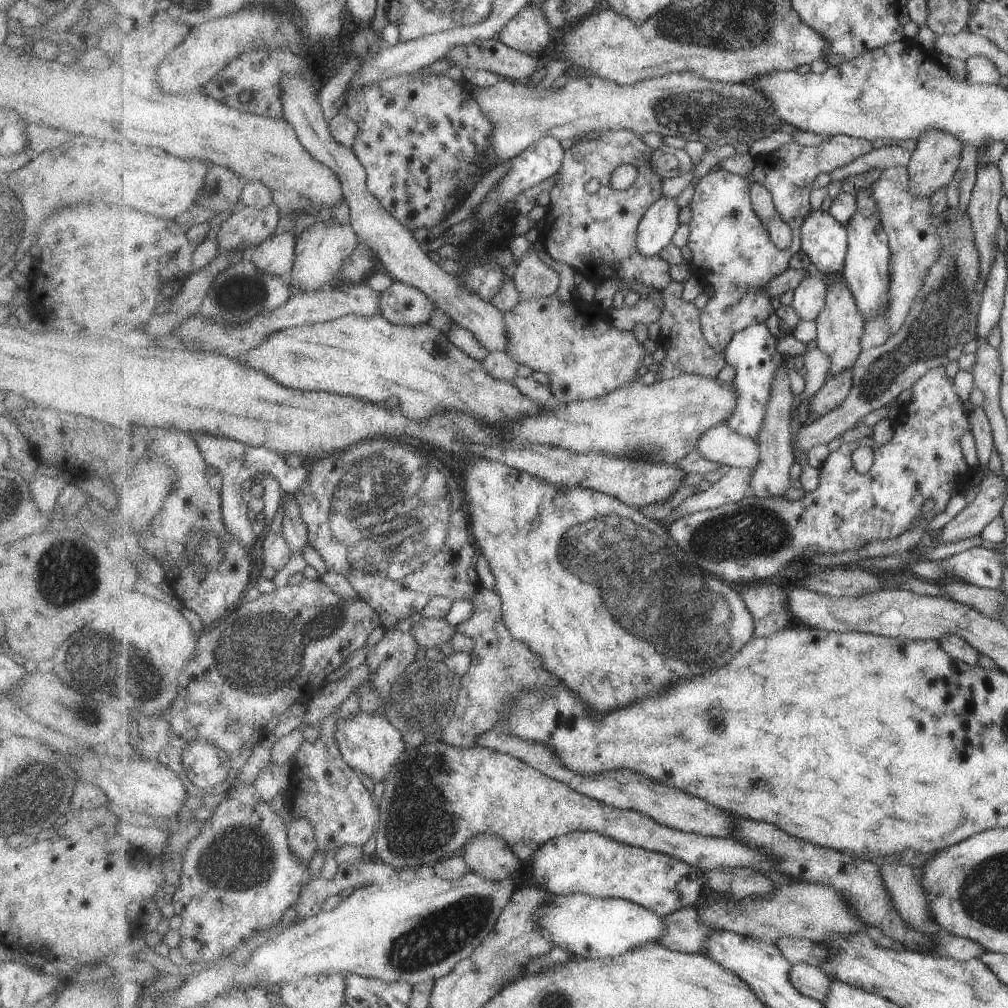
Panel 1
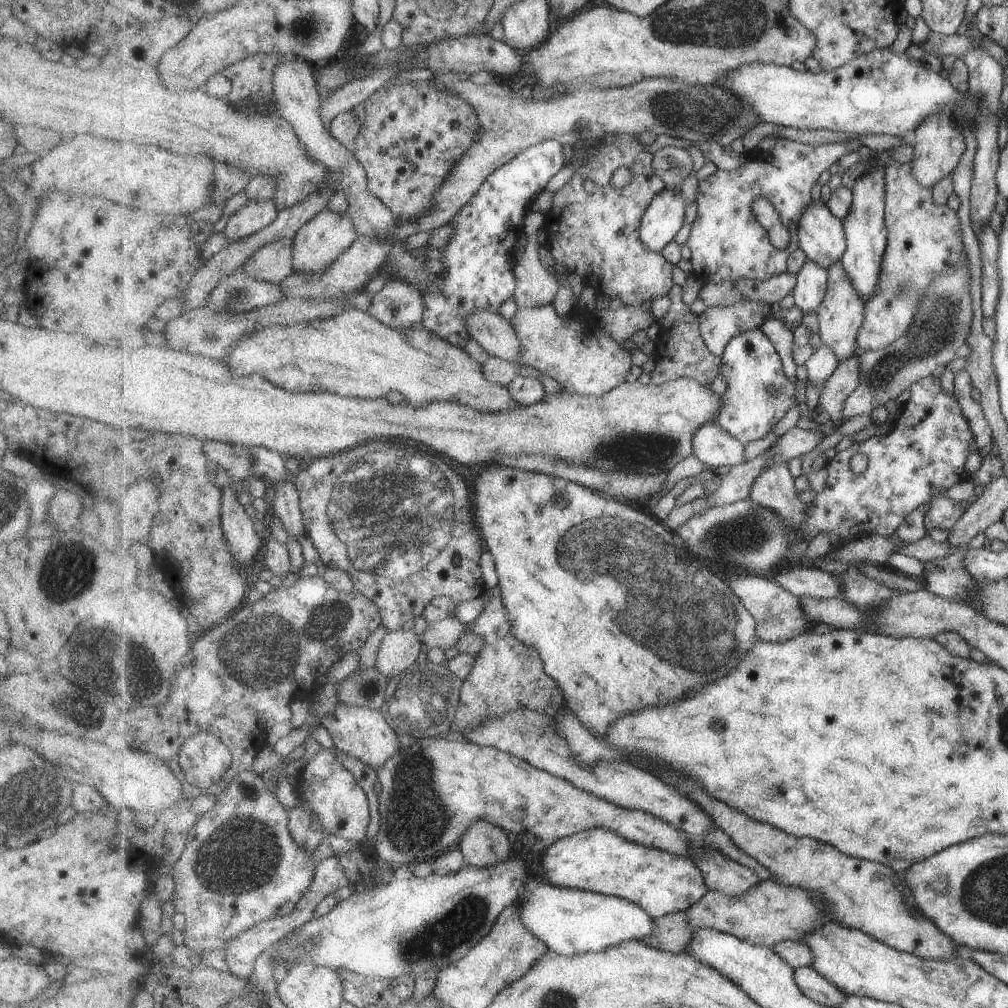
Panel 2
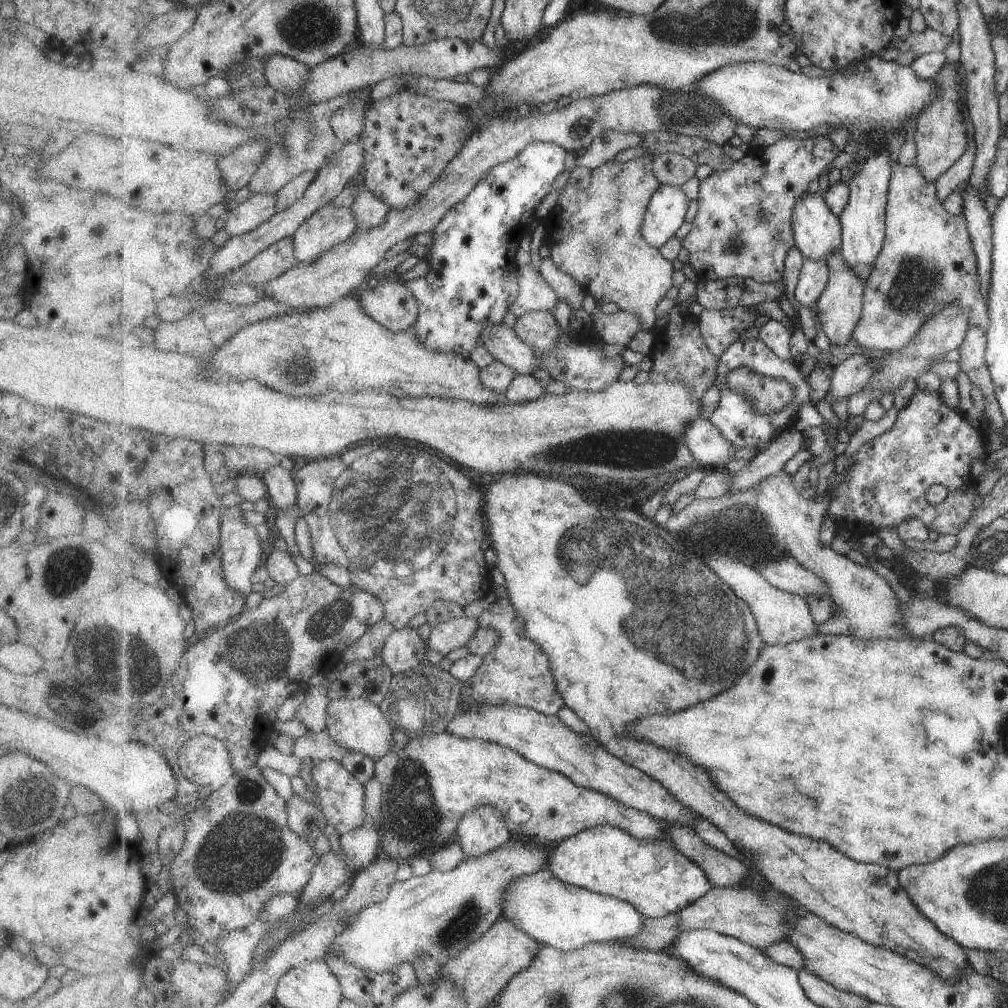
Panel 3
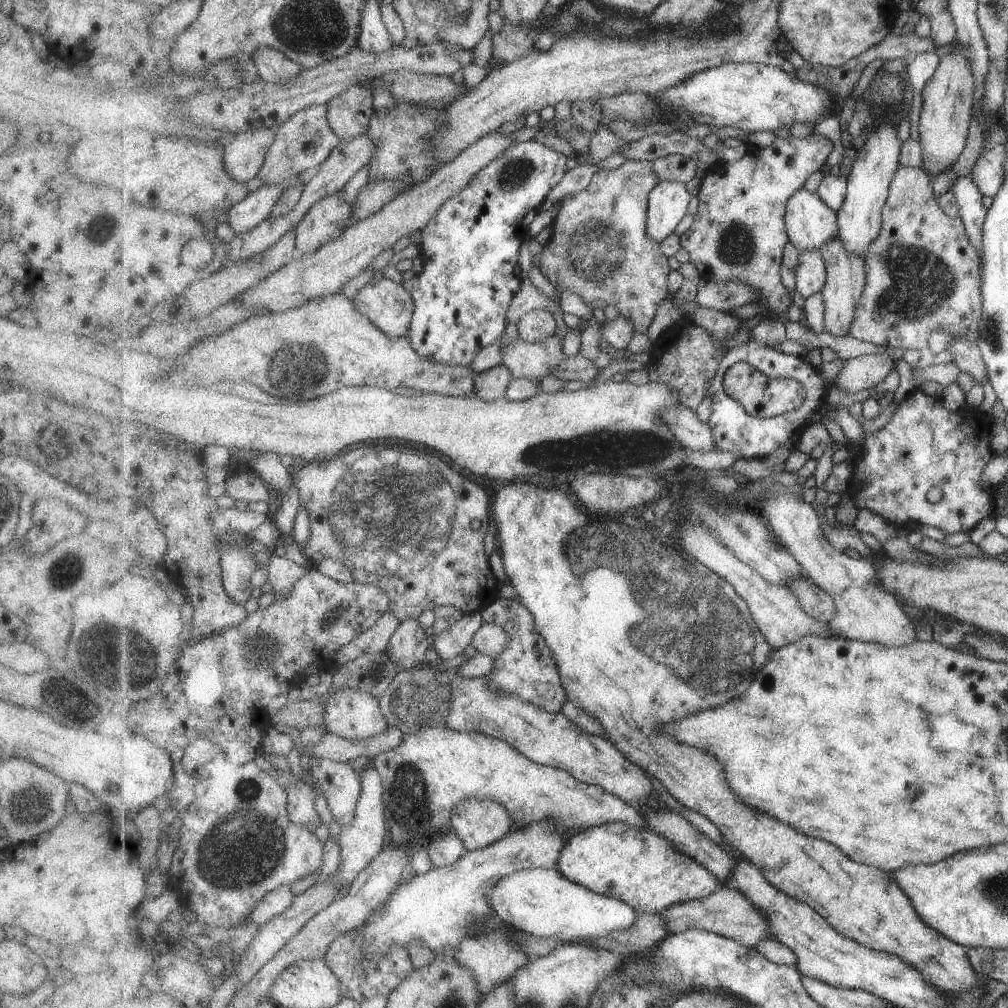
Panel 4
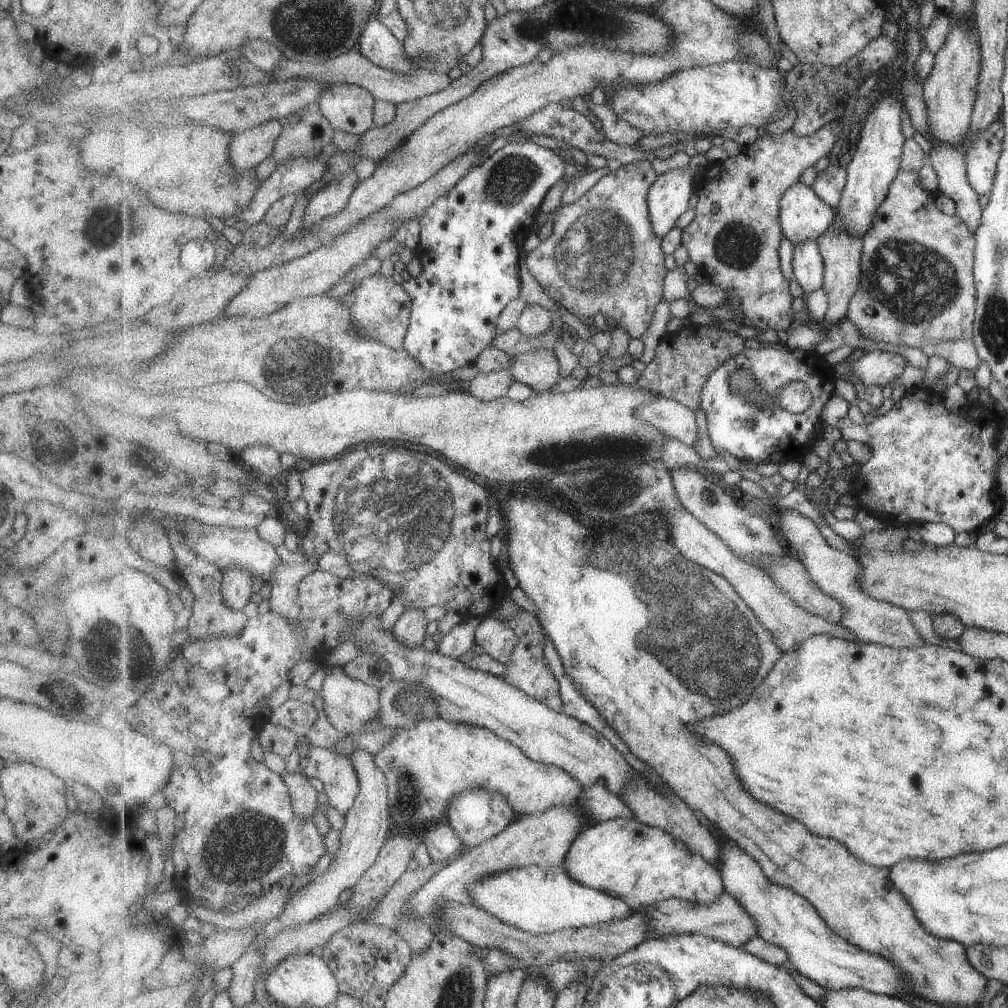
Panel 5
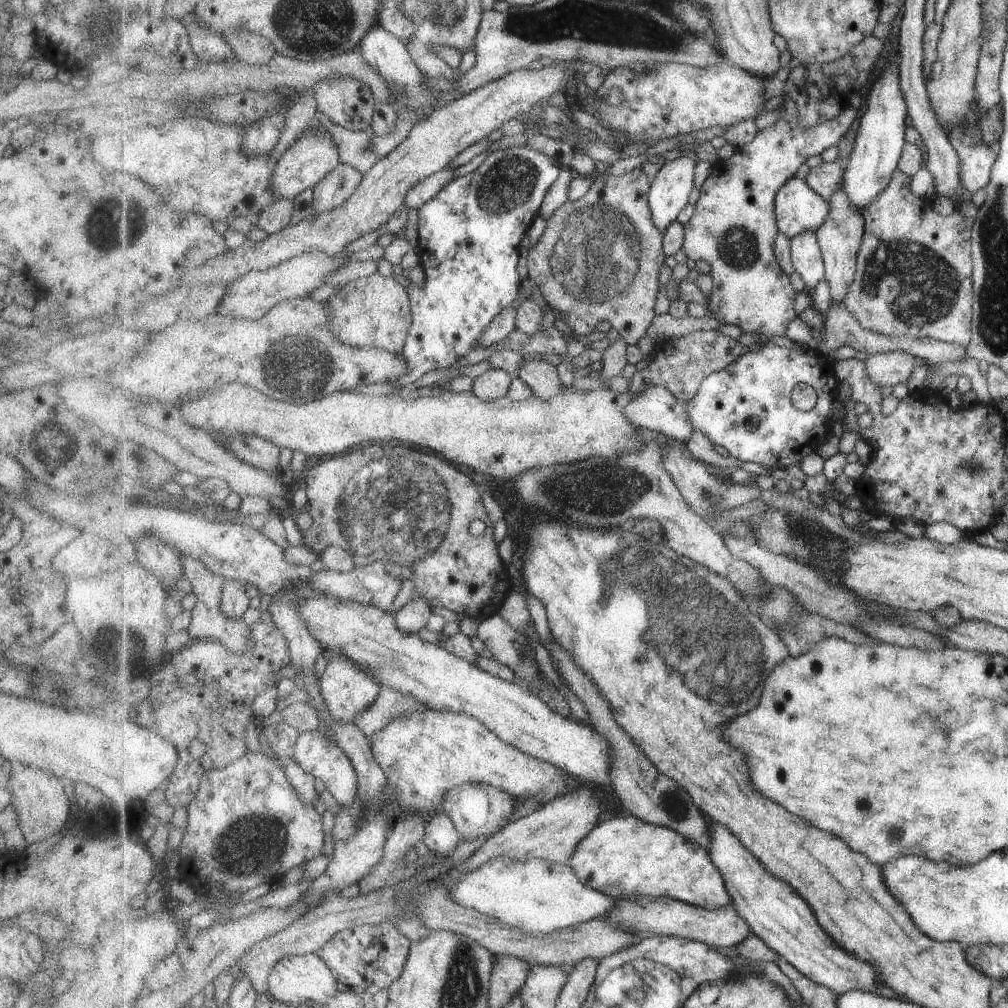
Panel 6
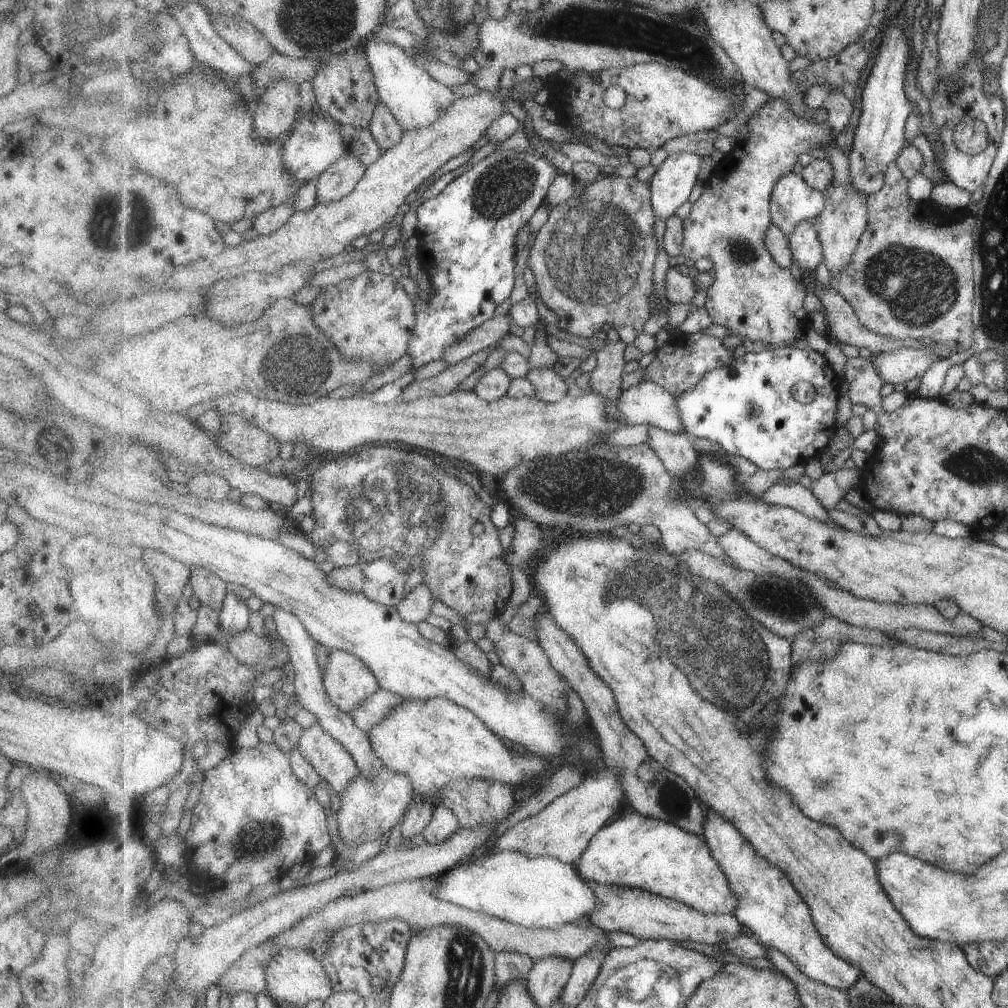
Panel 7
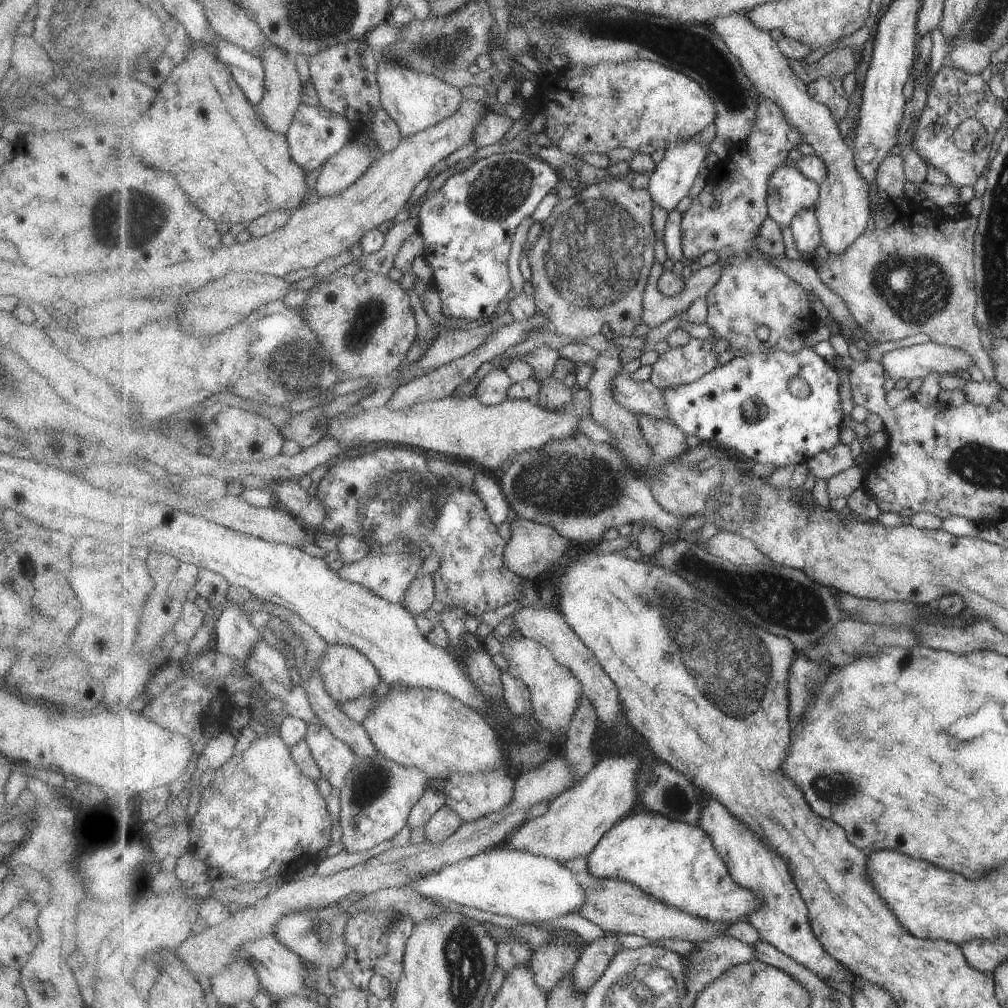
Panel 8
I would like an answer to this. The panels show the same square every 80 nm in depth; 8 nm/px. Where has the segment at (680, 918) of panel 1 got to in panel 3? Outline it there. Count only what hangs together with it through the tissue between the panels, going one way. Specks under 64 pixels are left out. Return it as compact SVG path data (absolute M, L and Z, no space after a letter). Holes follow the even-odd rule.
M671 913L664 917L645 917L643 930L635 936L622 938L613 942L624 943L642 951L655 951L660 954L669 953L674 948L674 942L682 933L679 928L680 918L677 913Z

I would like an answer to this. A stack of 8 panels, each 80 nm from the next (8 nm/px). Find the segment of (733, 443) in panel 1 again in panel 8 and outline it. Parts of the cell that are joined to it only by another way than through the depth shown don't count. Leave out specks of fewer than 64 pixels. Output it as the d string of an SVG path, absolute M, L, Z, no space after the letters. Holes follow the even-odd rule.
M621 368L612 385L615 400L622 407L628 408L637 416L646 414L670 421L664 392L654 382L635 381L631 378L631 373L625 373Z

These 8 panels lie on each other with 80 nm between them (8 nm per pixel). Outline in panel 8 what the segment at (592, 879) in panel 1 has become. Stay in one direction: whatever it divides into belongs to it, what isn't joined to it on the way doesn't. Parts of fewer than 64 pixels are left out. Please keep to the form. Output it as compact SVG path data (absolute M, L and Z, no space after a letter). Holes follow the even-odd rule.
M641 811L629 814L604 835L588 857L590 871L596 877L618 878L635 883L660 901L710 921L736 923L750 917L762 904L755 891L741 886L733 878L730 868L714 848L714 840L703 827L671 819L663 813Z

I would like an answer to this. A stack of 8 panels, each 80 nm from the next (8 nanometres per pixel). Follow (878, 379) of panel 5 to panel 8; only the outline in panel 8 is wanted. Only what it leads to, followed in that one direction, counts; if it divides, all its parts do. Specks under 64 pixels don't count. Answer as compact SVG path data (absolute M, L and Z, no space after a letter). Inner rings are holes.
M933 341L924 344L902 347L885 353L882 363L888 376L895 381L899 378L922 379L930 372L957 373L973 364L972 358L962 350L945 345L938 345Z

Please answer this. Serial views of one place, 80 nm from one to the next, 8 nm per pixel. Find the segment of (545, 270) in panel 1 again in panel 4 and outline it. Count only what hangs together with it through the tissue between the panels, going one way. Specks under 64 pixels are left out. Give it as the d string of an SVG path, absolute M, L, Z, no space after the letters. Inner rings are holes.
M529 274L523 276L522 289L516 294L506 316L508 322L512 322L515 325L518 324L525 314L535 309L547 309L555 312L555 314L559 312L557 302L549 298L545 292L541 292L539 287L537 288L528 277Z

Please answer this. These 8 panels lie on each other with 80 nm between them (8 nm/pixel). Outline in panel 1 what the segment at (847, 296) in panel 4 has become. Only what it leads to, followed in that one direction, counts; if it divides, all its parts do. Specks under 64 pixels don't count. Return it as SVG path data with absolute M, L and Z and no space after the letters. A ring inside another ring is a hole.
M845 280L831 282L828 288L827 304L816 322L818 325L817 347L831 358L829 378L854 368L863 352L862 340L863 334L866 333L866 319L863 318L858 303L855 302L855 296Z

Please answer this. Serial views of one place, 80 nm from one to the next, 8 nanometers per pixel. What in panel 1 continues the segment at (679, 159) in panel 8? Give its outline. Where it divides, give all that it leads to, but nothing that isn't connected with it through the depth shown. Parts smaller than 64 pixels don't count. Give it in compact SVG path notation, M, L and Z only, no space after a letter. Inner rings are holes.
M663 196L659 202L655 202L650 210L647 210L643 221L639 224L638 250L647 258L659 256L673 240L679 224L681 208L677 206L675 199Z

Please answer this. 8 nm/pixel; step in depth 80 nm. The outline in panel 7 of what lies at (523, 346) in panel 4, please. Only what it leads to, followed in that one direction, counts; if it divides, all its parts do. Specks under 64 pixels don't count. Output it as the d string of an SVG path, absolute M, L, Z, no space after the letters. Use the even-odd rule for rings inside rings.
M553 368L531 369L526 376L536 386L538 400L546 403L558 403L570 392L570 386L565 378L559 376Z

